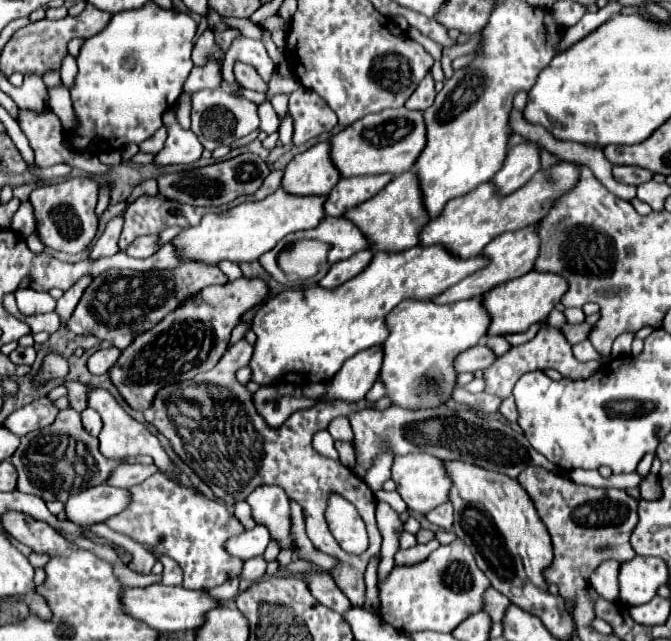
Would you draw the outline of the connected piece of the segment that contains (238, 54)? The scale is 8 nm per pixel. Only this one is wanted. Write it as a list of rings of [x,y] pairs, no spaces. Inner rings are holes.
[[[238,36],[224,62],[222,62],[222,76],[228,83],[232,83],[235,80],[233,73],[234,62],[244,62],[244,64],[250,64],[252,68],[256,68],[256,72],[260,74],[260,78],[264,82],[270,80],[272,72],[274,72],[274,62],[270,60],[266,48],[262,42],[258,40],[252,40],[252,38],[246,38],[246,36]]]

